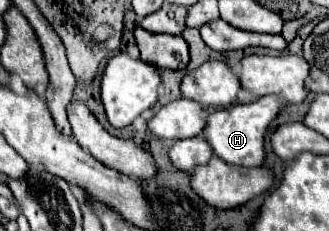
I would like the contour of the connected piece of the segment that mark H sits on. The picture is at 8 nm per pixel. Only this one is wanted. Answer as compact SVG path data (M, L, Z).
M262 97L246 105L232 105L206 113L206 127L202 131L204 141L212 147L212 153L236 167L260 167L264 161L264 133L272 119L280 113L284 101L280 97Z

